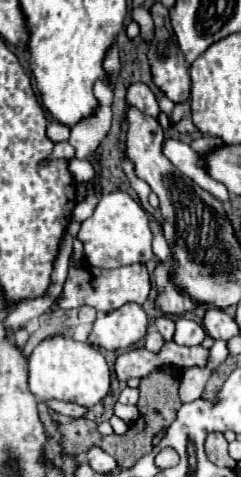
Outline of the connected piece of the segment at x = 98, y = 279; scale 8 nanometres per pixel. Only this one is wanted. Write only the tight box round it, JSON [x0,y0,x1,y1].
[59,261,151,313]

